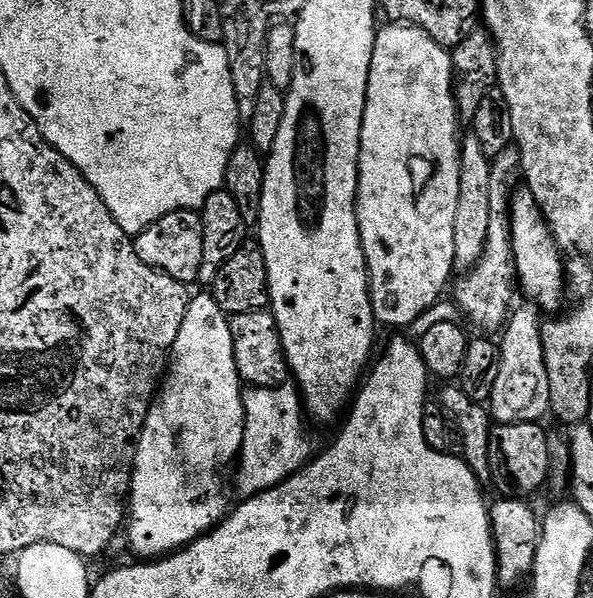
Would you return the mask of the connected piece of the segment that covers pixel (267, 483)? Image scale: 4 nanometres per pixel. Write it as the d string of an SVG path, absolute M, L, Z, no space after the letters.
M286 382L278 388L255 388L243 400L246 429L238 458L239 496L258 495L282 483L305 466L310 443L304 431L304 403L297 384Z

